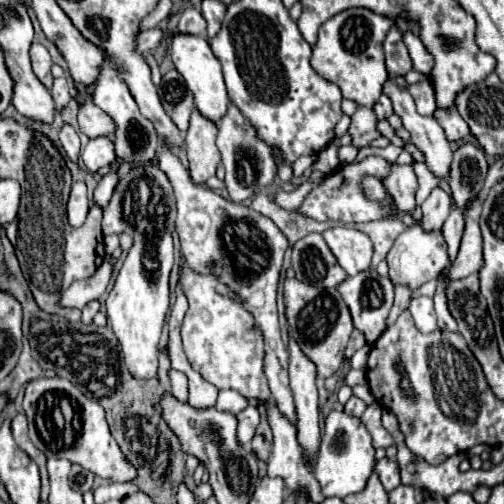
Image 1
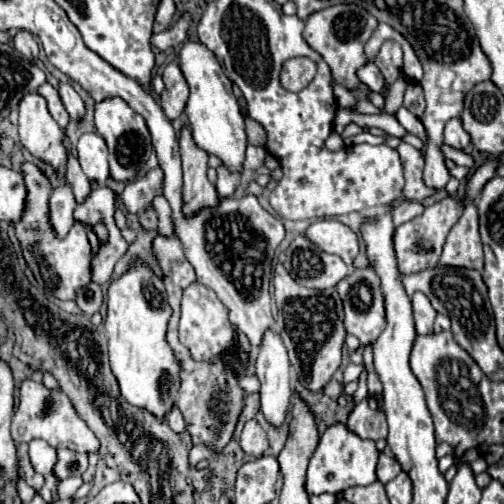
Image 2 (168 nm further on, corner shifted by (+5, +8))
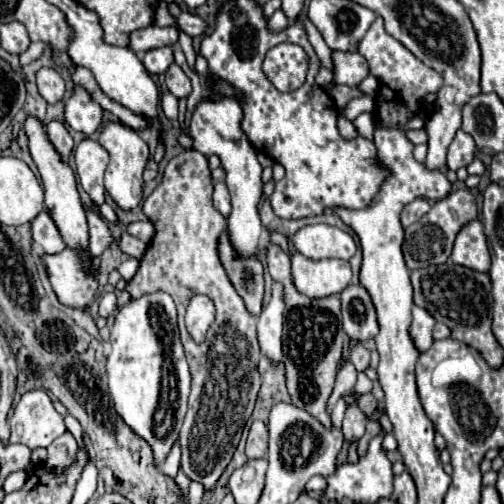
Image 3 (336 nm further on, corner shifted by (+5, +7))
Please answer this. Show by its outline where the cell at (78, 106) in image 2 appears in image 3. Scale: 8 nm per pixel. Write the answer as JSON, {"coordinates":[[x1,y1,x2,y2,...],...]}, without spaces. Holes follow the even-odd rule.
{"coordinates":[[42,67,36,73,36,85,40,95,48,101,48,103,56,103,62,101,64,97,64,79,60,77,60,73,56,73,50,67]]}

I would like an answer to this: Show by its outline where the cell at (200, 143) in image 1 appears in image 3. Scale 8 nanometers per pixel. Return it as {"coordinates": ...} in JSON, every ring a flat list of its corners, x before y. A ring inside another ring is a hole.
{"coordinates":[[188,149,168,161,160,185,142,205,146,217,156,221,156,235,140,261,138,273,126,287,132,299,154,291,164,291,172,295,178,307,180,337,192,373,188,413,178,441,182,449,180,469,192,481,202,483,206,491,214,491,216,481,232,461,260,389,256,317,248,313,220,261,218,239,226,229,226,219,214,209,212,191,214,183,210,177,208,159,202,153],[196,293,208,295,216,307,216,319,202,343,194,343,184,325,186,307,190,297]]}

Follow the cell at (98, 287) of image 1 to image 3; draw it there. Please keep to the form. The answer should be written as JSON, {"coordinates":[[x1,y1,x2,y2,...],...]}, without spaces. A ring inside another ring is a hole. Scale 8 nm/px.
{"coordinates":[[124,233,122,239,120,239,120,249,122,249,124,253,136,257,136,259,140,259,140,257,144,255,146,247,148,247,148,243,144,243,144,241,138,239,138,237,132,237,130,233]]}

